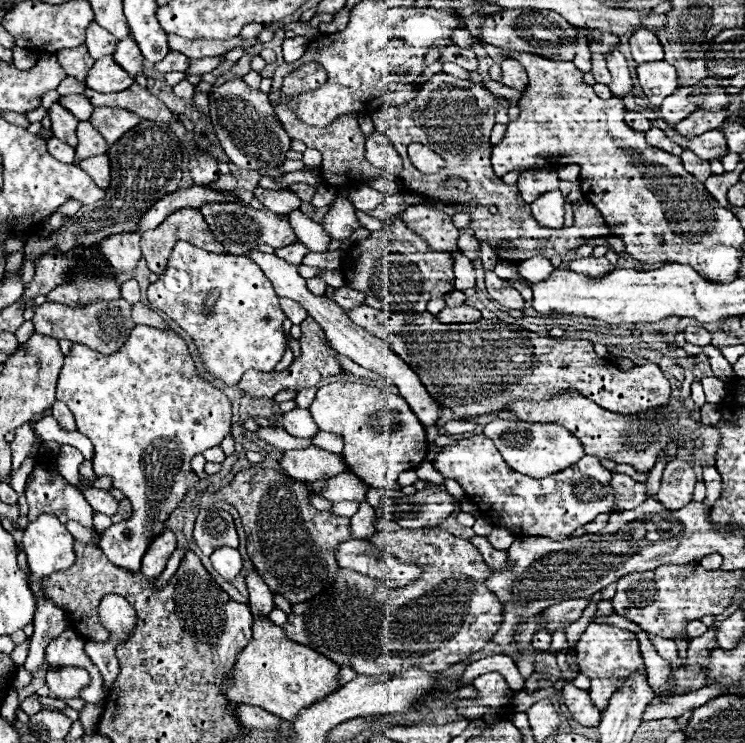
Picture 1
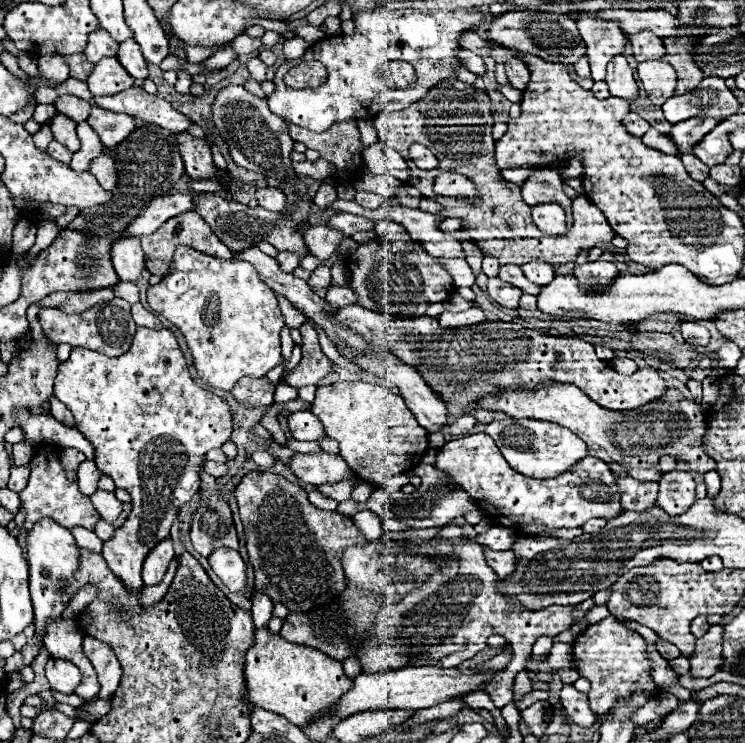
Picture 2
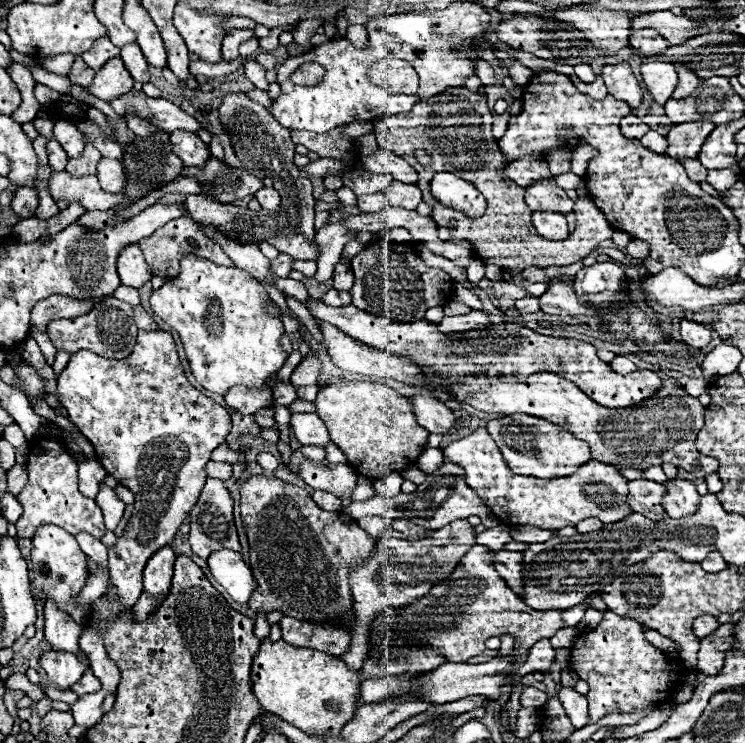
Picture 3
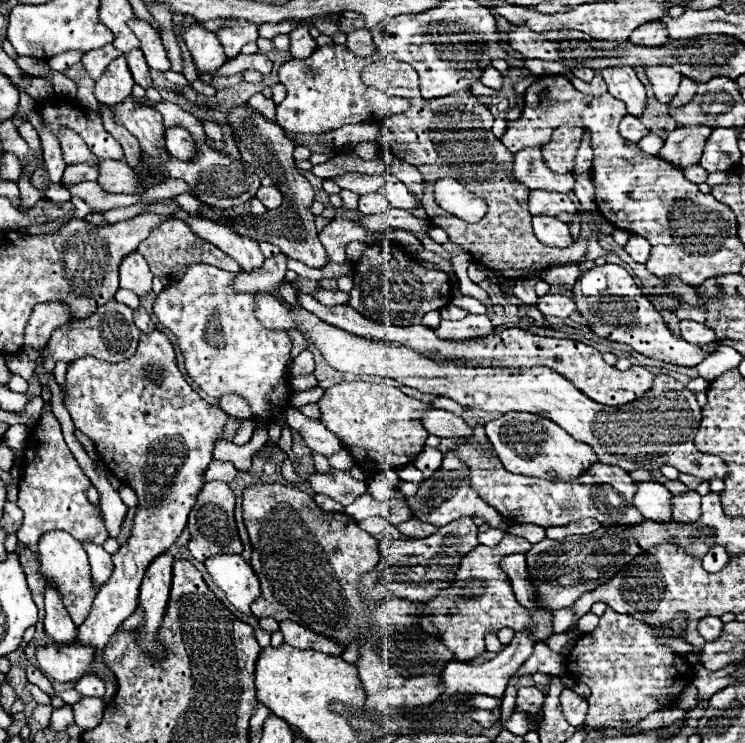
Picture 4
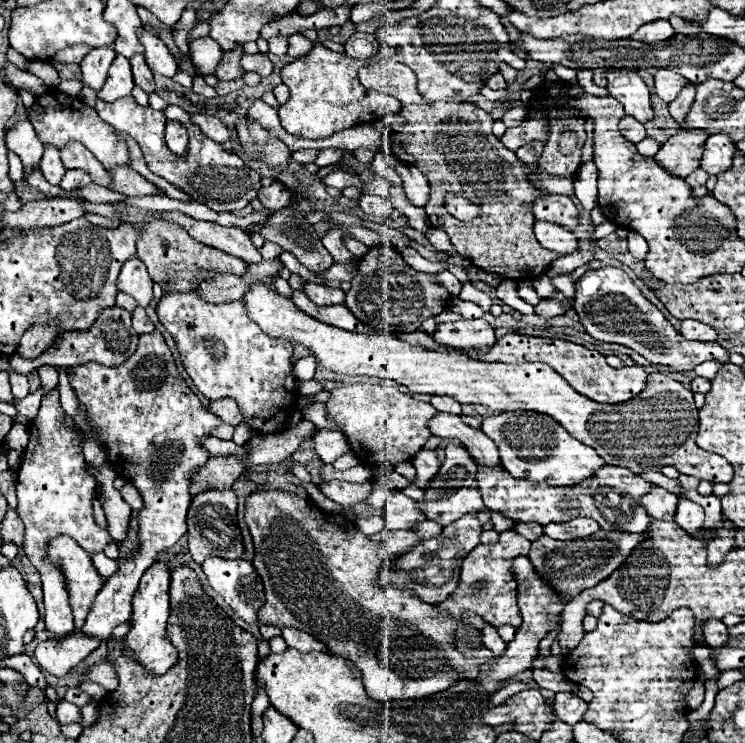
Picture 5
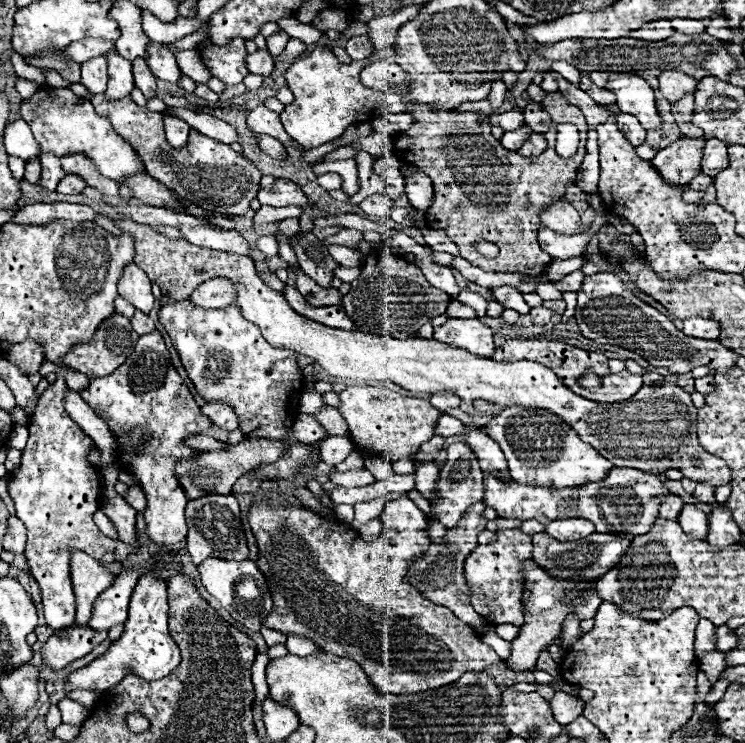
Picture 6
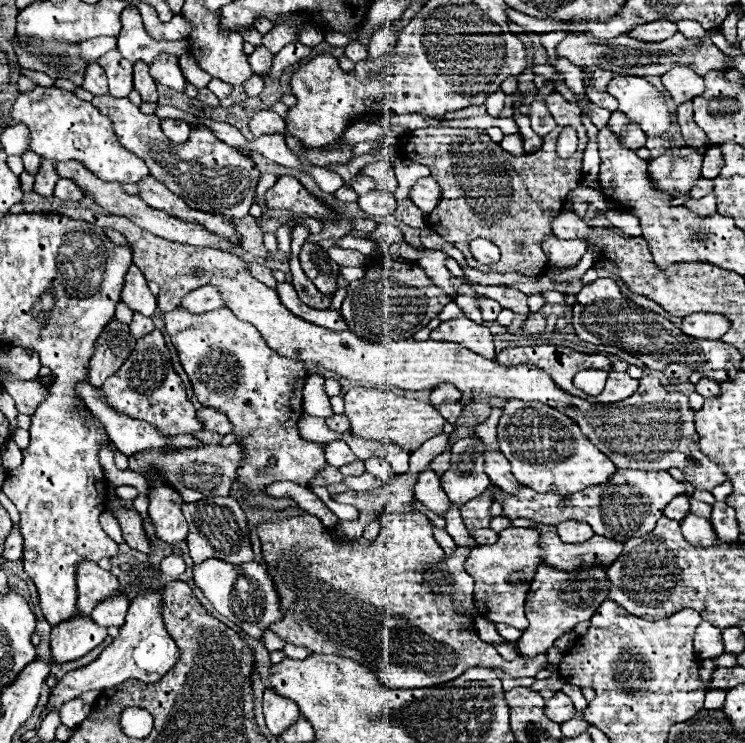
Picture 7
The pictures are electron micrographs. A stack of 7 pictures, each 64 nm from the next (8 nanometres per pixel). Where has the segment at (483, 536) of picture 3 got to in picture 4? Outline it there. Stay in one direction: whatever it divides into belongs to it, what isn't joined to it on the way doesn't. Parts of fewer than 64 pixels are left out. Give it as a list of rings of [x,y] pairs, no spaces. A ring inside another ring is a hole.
[[[490,528],[488,532],[478,534],[478,542],[479,544],[486,544],[486,546],[494,546],[496,542],[502,540],[502,536],[504,536],[502,530],[494,530],[494,528]]]

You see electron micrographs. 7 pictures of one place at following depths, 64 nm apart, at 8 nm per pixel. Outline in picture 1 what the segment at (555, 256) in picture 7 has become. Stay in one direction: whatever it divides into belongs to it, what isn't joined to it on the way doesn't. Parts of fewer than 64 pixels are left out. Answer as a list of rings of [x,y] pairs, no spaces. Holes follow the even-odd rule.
[[[560,190],[546,192],[530,206],[532,206],[532,216],[538,220],[538,224],[542,224],[546,228],[554,228],[554,230],[562,228],[562,224],[564,224],[564,196],[560,194]]]

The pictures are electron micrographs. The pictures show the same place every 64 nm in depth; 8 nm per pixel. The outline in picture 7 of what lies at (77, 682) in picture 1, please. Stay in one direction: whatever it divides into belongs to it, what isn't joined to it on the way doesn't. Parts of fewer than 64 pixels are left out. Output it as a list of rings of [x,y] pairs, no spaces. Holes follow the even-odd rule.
[[[74,616],[60,626],[52,626],[50,652],[58,664],[78,660],[96,648],[108,636],[106,628],[100,628],[90,616]]]

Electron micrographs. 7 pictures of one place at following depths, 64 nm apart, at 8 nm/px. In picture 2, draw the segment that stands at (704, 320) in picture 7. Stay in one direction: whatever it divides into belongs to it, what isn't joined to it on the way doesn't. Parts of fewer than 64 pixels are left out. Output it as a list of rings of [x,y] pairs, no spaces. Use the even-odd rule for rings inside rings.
[[[682,322],[682,336],[694,346],[706,346],[710,342],[710,332],[696,322]]]

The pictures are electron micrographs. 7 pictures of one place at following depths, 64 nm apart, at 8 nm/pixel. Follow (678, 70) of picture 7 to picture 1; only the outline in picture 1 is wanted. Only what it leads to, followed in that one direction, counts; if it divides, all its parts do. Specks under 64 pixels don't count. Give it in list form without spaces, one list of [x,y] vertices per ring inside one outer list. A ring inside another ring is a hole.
[[[644,62],[636,68],[640,86],[654,106],[660,106],[664,96],[670,96],[678,88],[678,76],[668,62]]]

